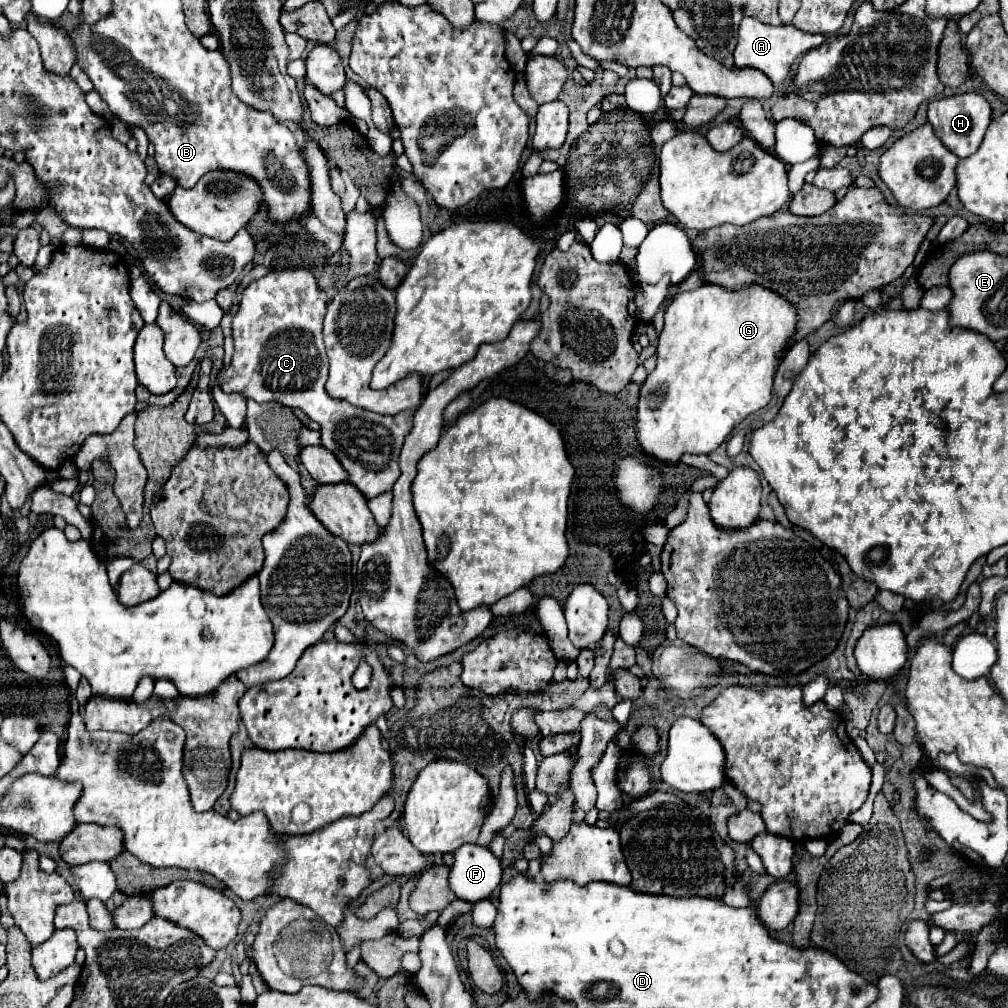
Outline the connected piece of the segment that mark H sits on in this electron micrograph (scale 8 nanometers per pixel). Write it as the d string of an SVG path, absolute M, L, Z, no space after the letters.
M960 93L944 99L934 99L928 105L928 123L932 123L934 133L940 137L940 141L960 159L978 151L990 121L992 121L992 107L978 93Z

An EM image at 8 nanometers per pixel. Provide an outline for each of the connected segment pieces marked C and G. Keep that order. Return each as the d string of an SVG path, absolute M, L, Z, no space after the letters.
M284 269L270 271L266 277L250 283L232 321L234 355L230 367L224 367L220 385L226 393L240 393L258 403L276 401L292 409L302 409L320 425L322 445L338 455L348 473L348 483L356 485L364 497L372 499L392 489L400 477L400 449L404 435L412 425L412 411L398 415L380 415L332 399L326 393L328 357L322 343L322 319L328 293L318 285L312 271Z
M704 283L698 289L678 293L666 307L664 329L658 337L656 367L640 389L636 435L644 453L666 463L680 461L684 453L712 453L744 417L770 403L774 375L782 353L786 353L792 343L796 325L798 309L782 295L756 283L742 289Z

